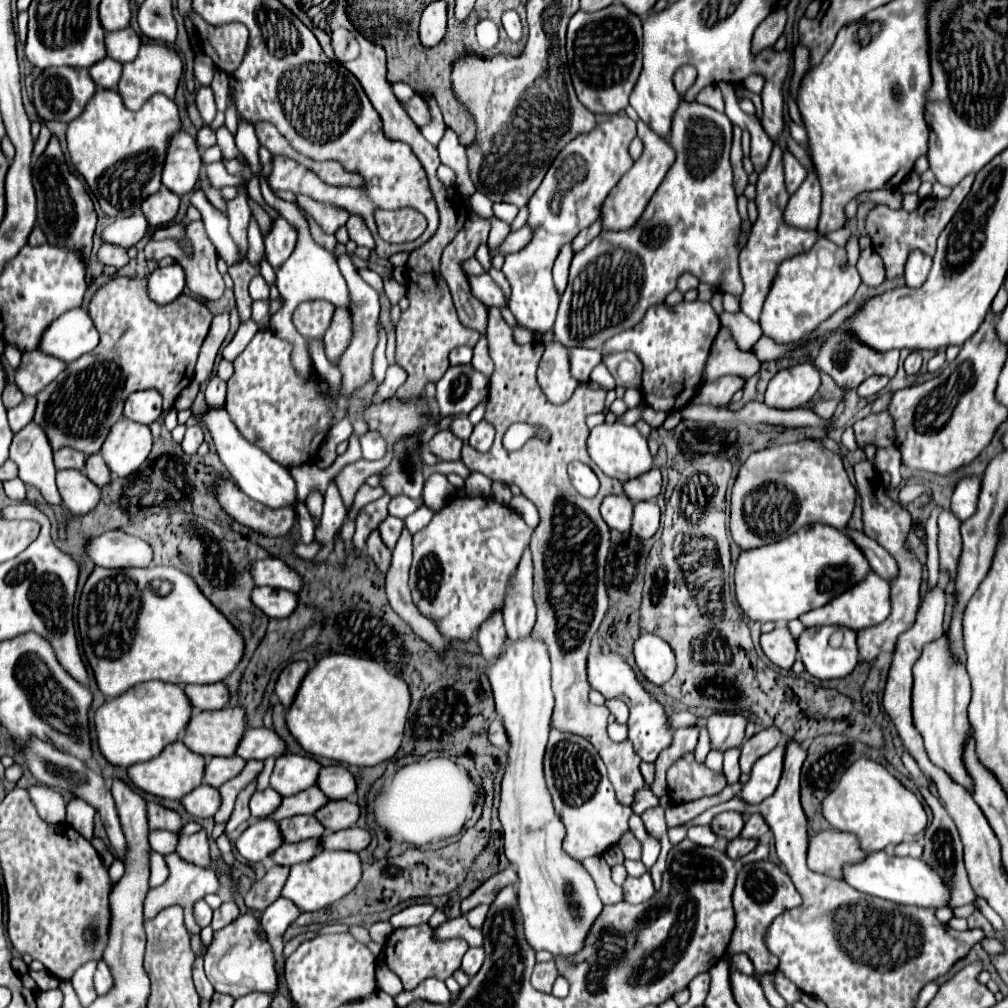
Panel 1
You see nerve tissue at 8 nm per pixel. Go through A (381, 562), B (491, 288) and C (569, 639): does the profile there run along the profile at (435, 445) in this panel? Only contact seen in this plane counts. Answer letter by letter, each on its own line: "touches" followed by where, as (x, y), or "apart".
A: apart
B: apart
C: touches (460, 450)

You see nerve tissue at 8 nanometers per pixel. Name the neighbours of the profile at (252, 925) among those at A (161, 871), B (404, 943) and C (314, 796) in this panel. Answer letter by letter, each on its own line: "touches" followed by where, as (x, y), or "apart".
A: apart
B: apart
C: apart

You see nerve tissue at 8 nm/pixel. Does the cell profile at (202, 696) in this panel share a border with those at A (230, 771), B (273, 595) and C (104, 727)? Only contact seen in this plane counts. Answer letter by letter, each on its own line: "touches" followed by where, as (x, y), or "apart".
A: apart
B: apart
C: touches (187, 698)

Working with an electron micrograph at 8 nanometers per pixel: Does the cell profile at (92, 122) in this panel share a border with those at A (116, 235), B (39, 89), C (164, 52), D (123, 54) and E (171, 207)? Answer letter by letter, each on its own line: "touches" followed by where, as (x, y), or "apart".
A: touches (125, 216)
B: touches (84, 106)
C: touches (145, 101)
D: apart
E: touches (149, 196)

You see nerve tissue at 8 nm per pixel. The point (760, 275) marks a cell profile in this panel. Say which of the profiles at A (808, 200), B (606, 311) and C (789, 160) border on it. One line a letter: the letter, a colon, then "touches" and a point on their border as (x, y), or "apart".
A: touches (790, 224)
B: touches (739, 273)
C: touches (783, 174)

